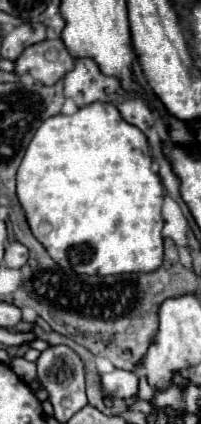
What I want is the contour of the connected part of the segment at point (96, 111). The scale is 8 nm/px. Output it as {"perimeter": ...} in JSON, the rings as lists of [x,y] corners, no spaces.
{"perimeter":[[[94,102],[90,106],[80,108],[76,114],[72,116],[52,116],[48,118],[34,134],[24,160],[18,168],[18,200],[26,212],[26,220],[30,224],[32,234],[36,236],[38,242],[42,242],[42,246],[46,248],[46,252],[54,258],[54,262],[58,262],[62,268],[70,268],[78,274],[100,274],[100,276],[108,276],[108,274],[124,274],[124,272],[152,272],[162,264],[162,198],[164,198],[164,188],[162,182],[158,178],[156,172],[152,172],[152,156],[150,156],[150,146],[146,136],[142,134],[142,130],[138,130],[136,126],[130,126],[120,114],[116,106],[110,106],[106,102]]]}

